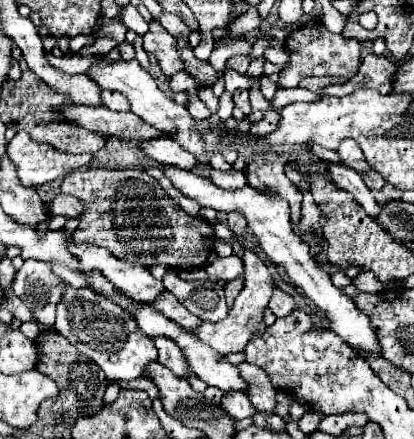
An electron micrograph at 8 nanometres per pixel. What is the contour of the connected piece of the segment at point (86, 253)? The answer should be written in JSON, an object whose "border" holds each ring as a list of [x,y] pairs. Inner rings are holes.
{"border":[[[70,235],[66,237],[70,239],[70,251],[74,251],[74,255],[78,255],[82,263],[82,271],[90,271],[90,269],[102,271],[120,291],[126,291],[126,295],[130,295],[132,299],[144,303],[152,303],[166,293],[162,281],[154,279],[148,267],[120,261],[114,255],[110,255],[110,251],[104,251],[102,247],[76,247],[72,245],[72,237]]]}

